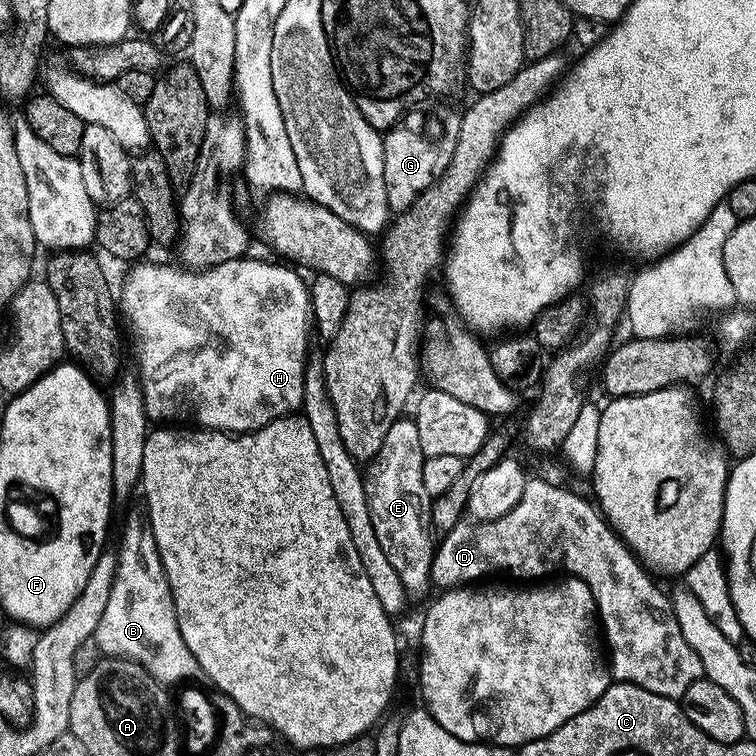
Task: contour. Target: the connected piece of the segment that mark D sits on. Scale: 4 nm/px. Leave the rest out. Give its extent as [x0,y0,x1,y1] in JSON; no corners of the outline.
[432,478,566,590]

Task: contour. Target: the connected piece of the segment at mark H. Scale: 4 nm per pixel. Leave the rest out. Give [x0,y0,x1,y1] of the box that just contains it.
[124,258,314,434]

